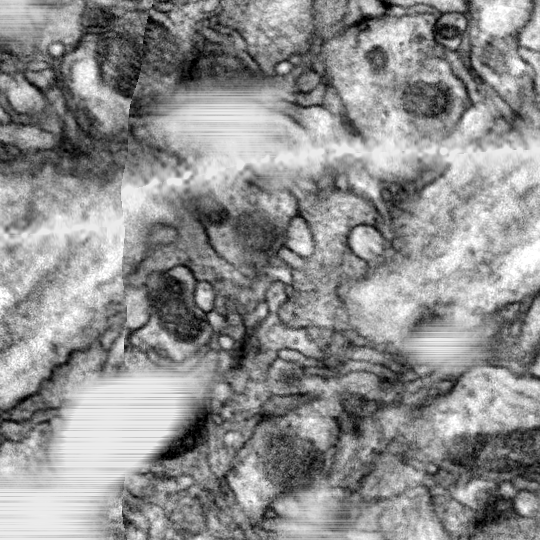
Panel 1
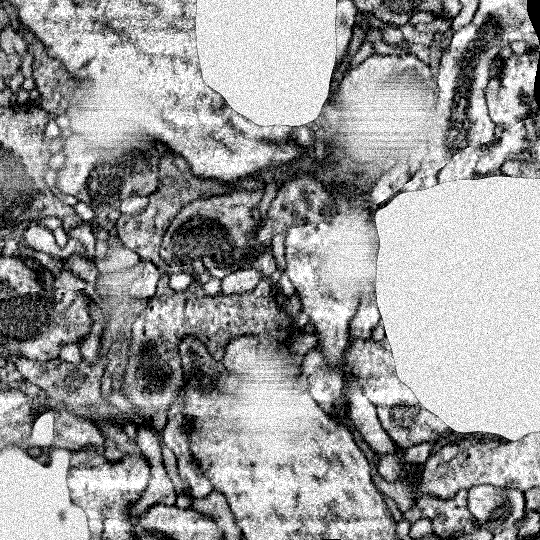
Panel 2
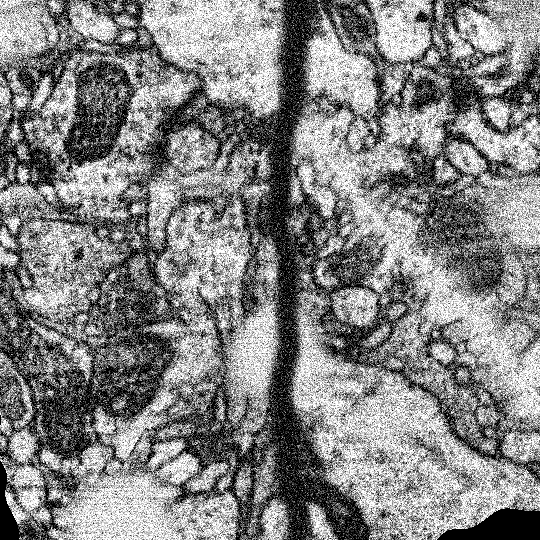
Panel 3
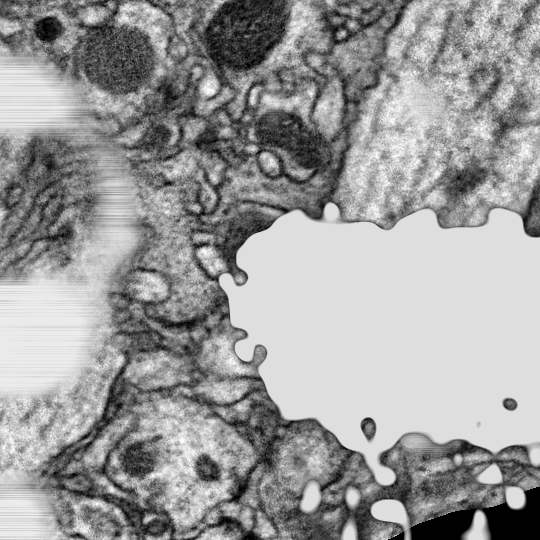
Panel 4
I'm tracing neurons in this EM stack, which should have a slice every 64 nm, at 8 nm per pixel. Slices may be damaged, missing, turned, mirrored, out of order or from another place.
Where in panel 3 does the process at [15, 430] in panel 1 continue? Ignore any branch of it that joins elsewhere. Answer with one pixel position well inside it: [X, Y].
[488, 416]

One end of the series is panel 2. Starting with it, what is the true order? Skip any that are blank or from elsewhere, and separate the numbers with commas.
2, 4, 1, 3

